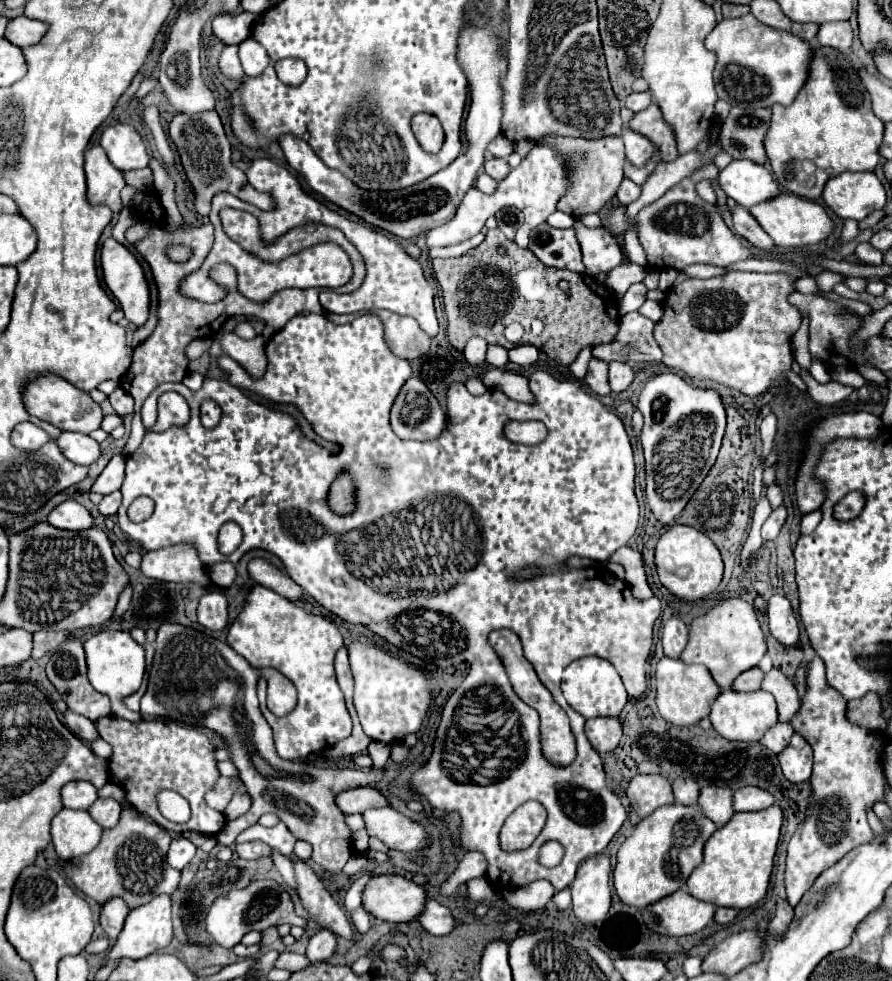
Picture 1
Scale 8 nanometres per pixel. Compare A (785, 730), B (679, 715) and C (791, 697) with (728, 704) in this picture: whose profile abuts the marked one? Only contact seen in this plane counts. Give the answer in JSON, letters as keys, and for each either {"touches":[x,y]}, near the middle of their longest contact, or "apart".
{"A":{"touches":[767,729]},"B":{"touches":[712,702]},"C":{"touches":[774,699]}}

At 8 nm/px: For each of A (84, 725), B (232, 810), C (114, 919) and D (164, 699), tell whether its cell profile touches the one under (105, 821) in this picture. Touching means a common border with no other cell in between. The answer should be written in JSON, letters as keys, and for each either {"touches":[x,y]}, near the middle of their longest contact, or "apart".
{"A":"apart","B":"apart","C":"apart","D":"apart"}

